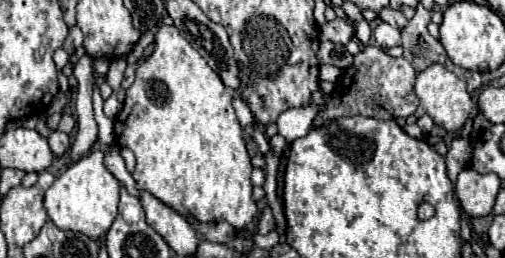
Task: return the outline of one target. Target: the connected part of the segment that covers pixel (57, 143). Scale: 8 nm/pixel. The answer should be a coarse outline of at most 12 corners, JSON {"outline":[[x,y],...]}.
{"outline":[[58,130],[48,136],[56,156],[70,148],[68,134]]}

